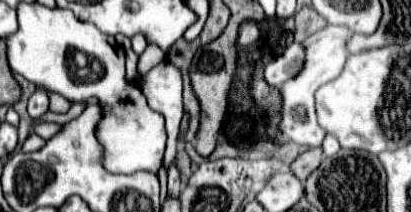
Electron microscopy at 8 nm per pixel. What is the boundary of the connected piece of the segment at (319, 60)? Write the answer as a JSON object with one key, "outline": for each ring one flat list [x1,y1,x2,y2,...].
{"outline":[[325,26,323,30,311,34,309,38,303,40,303,46,307,52,303,72,299,72,299,76,295,76,293,80,287,80,287,84,281,86,281,94,283,94,281,132,289,140,309,146,309,148,321,146,321,142,325,138,325,130,319,126,317,116,315,116,315,90,323,84,331,82,333,78,337,78,343,72,343,66,349,58,347,44,349,44,351,34,353,32,347,26]]}

